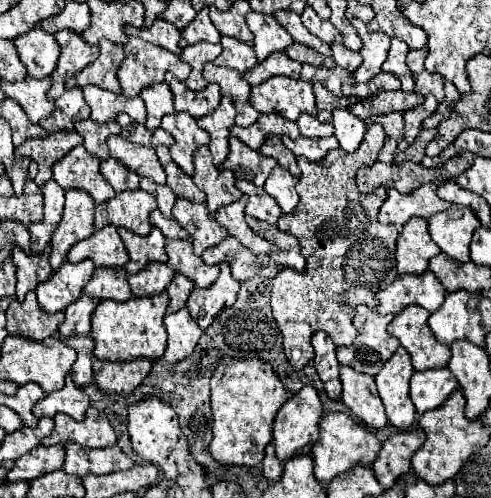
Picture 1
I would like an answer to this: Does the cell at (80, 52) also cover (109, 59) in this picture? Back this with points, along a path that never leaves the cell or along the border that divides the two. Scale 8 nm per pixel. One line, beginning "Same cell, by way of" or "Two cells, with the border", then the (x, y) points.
Two cells, with the border (67, 88), (65, 82), (70, 77), (91, 65), (99, 57), (100, 46), (98, 44)

